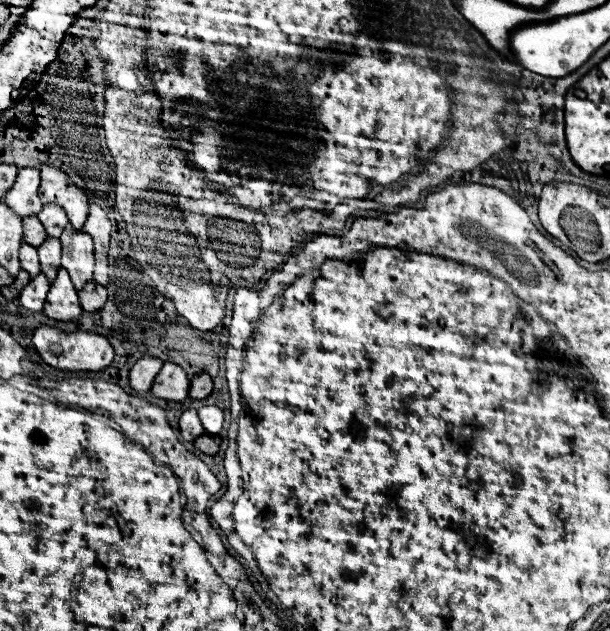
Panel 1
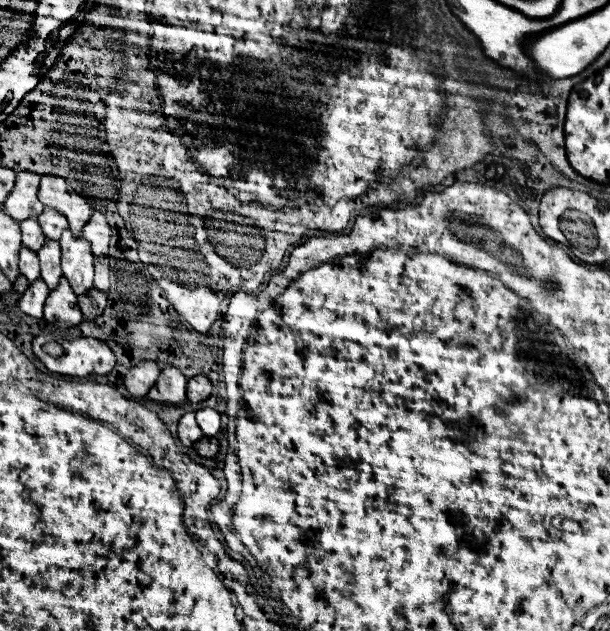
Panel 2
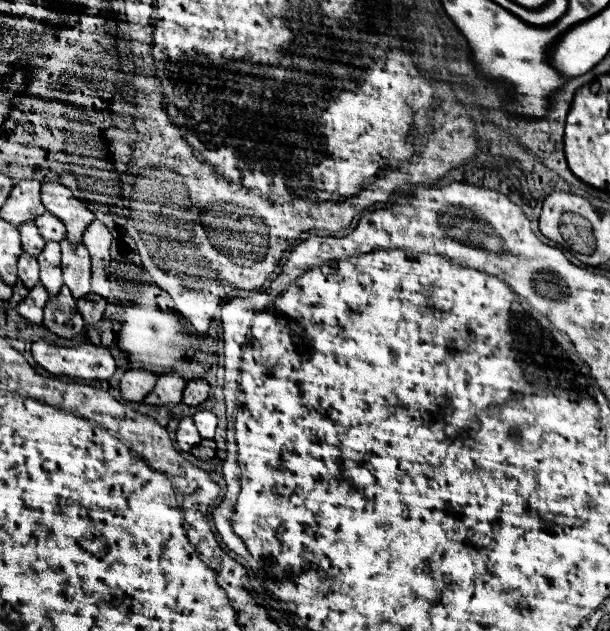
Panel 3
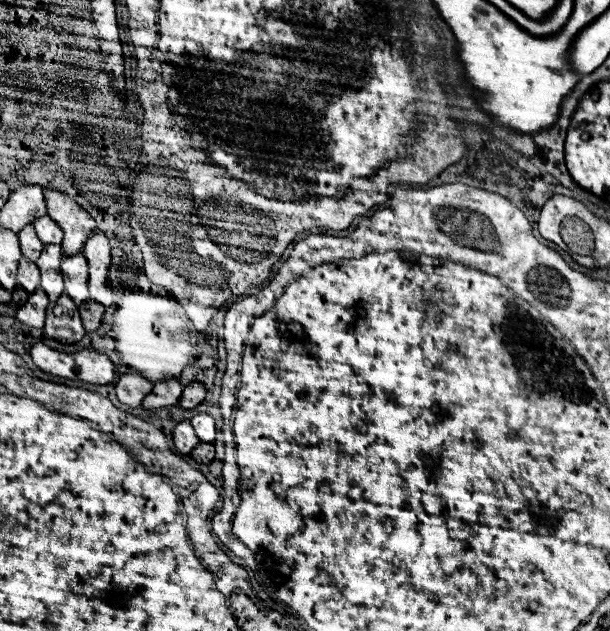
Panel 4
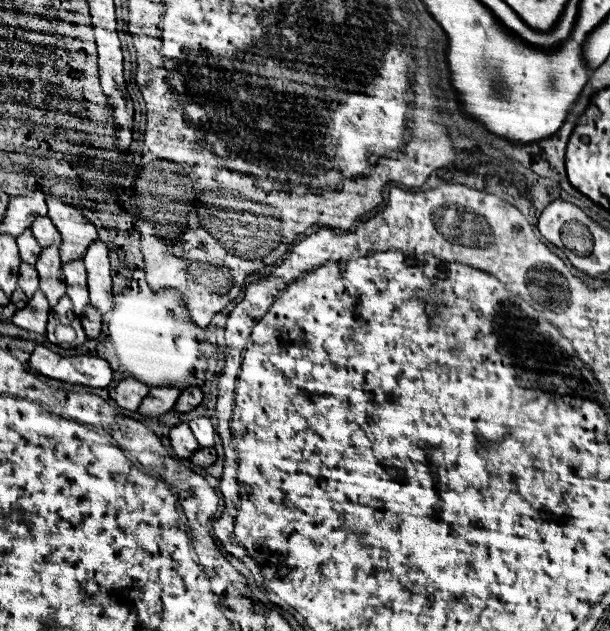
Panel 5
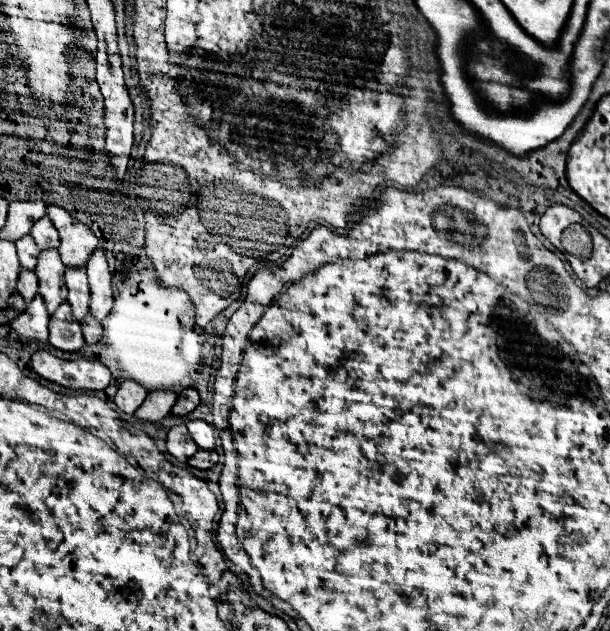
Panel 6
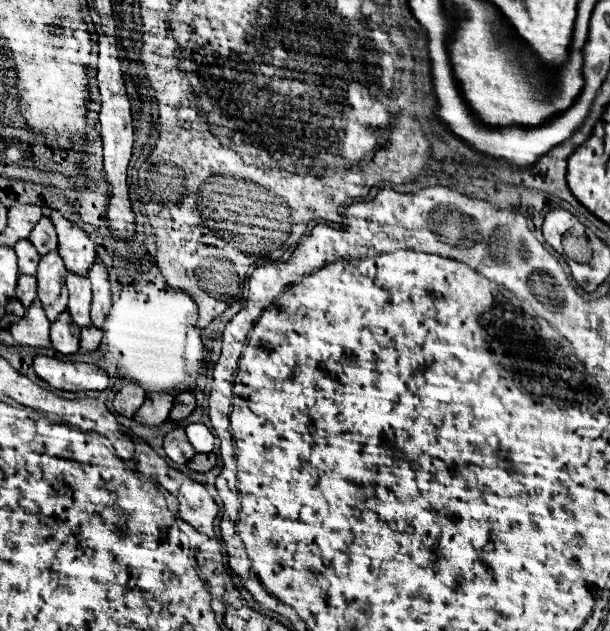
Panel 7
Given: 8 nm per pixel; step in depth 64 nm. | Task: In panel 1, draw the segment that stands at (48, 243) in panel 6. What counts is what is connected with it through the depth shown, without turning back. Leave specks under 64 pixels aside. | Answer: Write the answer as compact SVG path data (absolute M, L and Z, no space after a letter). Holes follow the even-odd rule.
M44 204L42 212L38 212L38 218L44 224L50 238L60 238L64 226L68 224L68 216L58 204Z

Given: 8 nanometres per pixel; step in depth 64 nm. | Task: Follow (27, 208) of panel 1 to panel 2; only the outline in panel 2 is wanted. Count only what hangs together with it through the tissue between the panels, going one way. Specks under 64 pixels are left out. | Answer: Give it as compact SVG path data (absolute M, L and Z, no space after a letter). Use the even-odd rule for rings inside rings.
M18 172L14 190L8 194L4 202L4 210L14 216L14 220L22 222L26 218L38 216L44 206L38 200L38 184L40 184L40 174L34 172Z

